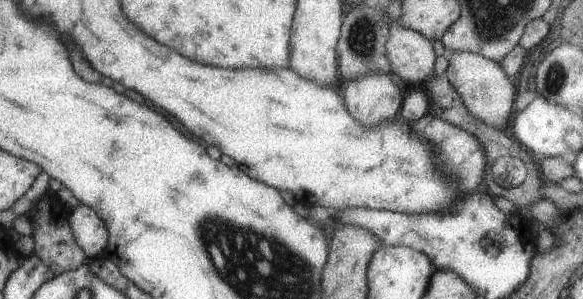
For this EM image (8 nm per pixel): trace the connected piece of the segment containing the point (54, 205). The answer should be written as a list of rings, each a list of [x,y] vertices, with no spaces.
[[[51,190],[44,191],[25,216],[32,222],[32,235],[34,242],[33,254],[37,255],[51,270],[54,275],[76,269],[87,262],[85,253],[74,239],[67,217],[70,209],[63,206],[57,198],[57,193]]]

